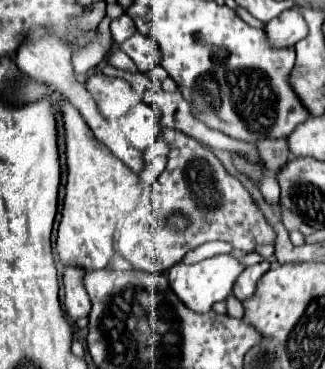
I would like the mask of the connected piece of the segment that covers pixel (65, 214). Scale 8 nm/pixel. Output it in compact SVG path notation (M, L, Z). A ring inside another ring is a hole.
M60 98L58 108L64 120L68 178L56 250L64 266L80 266L84 270L108 268L108 262L114 254L112 234L116 222L130 214L140 200L138 176L130 172L130 168L126 168L118 158L114 158L110 150L100 140L96 140L96 136L92 136L90 126L84 122L82 114L70 100Z

